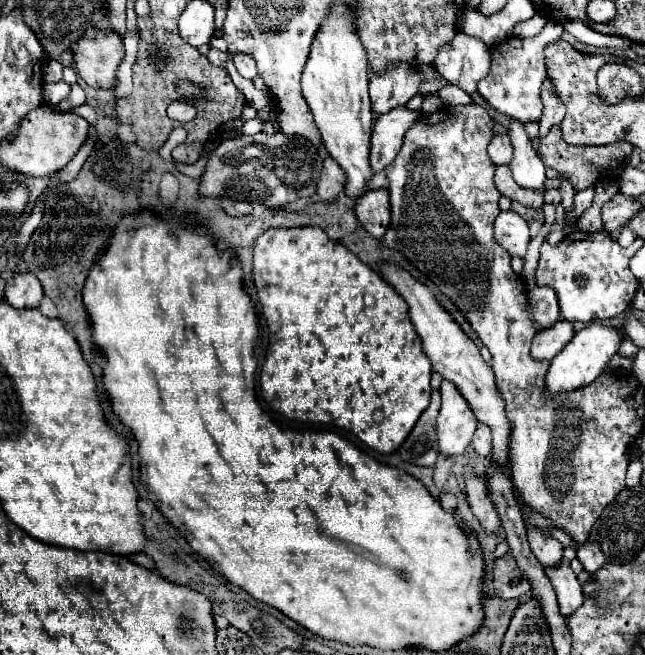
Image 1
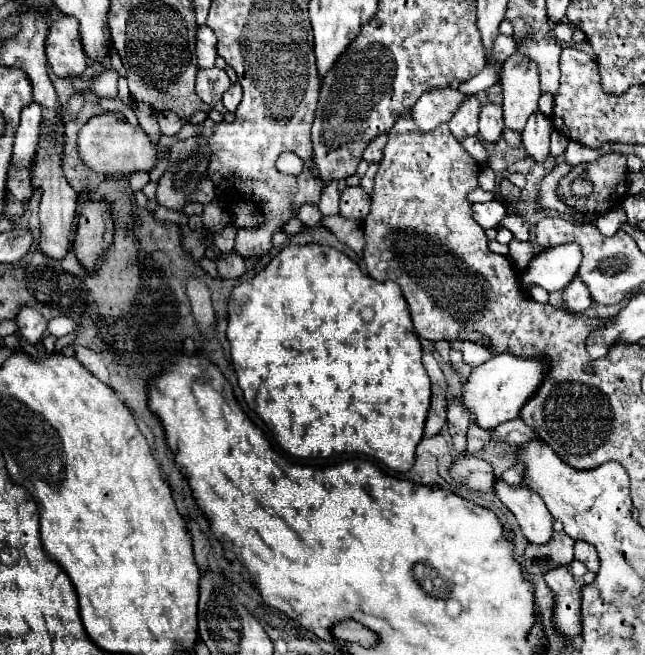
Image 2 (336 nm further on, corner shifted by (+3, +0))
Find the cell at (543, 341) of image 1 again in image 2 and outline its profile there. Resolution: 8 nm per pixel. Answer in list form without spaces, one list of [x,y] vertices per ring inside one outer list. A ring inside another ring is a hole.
[[[576,276],[566,288],[564,288],[564,308],[574,314],[582,314],[592,304],[592,296],[586,288],[586,284]]]

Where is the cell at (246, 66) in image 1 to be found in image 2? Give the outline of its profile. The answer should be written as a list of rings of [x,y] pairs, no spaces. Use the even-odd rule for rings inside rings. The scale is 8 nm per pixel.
[[[234,84],[230,90],[224,92],[224,100],[222,102],[224,102],[224,108],[228,112],[234,112],[238,108],[240,100],[242,100],[242,88],[240,88],[240,84]]]

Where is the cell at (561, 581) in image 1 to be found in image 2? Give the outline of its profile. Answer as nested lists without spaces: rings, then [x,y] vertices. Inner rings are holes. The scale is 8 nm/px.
[[[502,478],[494,480],[494,492],[516,516],[524,536],[532,544],[546,544],[552,538],[552,516],[542,498],[524,484],[510,486]]]

